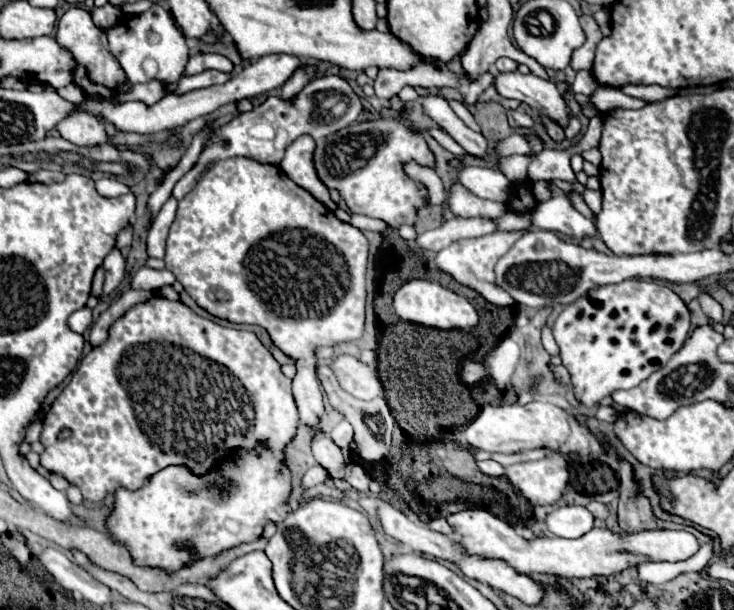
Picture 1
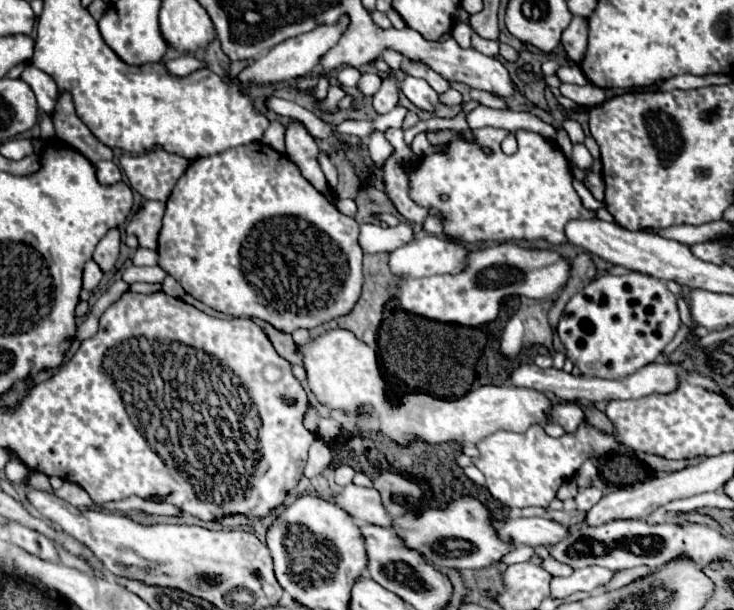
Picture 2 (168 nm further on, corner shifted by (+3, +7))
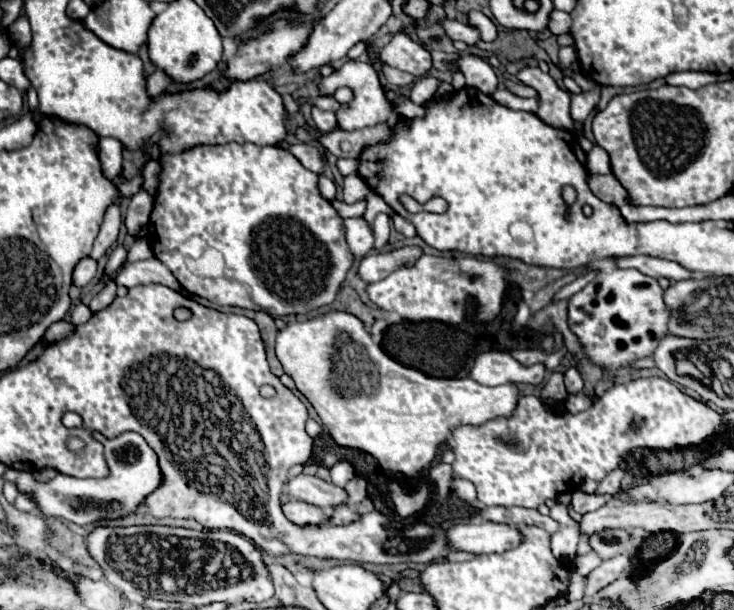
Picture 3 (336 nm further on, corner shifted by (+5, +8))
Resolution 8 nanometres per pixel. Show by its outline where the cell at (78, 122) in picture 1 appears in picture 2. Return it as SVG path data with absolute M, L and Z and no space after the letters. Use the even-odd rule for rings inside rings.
M27 65L19 79L25 81L31 87L31 91L35 93L39 109L43 113L51 115L55 109L55 103L57 103L57 85L53 83L53 79L49 79L49 75L45 75L43 71L39 71L33 65Z

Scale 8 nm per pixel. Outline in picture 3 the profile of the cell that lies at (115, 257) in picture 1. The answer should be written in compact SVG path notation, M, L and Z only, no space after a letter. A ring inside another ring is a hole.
M113 204L105 212L105 220L103 220L101 230L99 230L99 236L97 236L95 244L93 244L91 258L99 260L115 244L117 234L119 234L119 226L121 226L121 212L119 212L119 206Z

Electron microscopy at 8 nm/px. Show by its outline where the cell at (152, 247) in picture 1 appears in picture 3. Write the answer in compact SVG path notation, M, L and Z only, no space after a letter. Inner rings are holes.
M139 190L131 202L129 202L129 208L127 208L127 216L125 216L125 226L127 226L127 232L129 236L135 236L141 232L143 226L149 224L149 216L153 212L153 196L147 194L145 190Z

